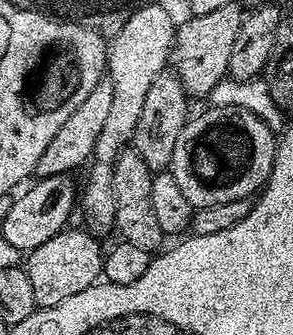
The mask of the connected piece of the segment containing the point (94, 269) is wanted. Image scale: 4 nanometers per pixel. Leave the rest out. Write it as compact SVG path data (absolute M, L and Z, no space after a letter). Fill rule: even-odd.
M74 226L58 232L44 246L36 246L25 257L24 271L32 286L32 298L38 308L55 308L64 298L80 294L80 290L91 288L104 272L104 252L98 249L99 241L89 231L77 232Z

